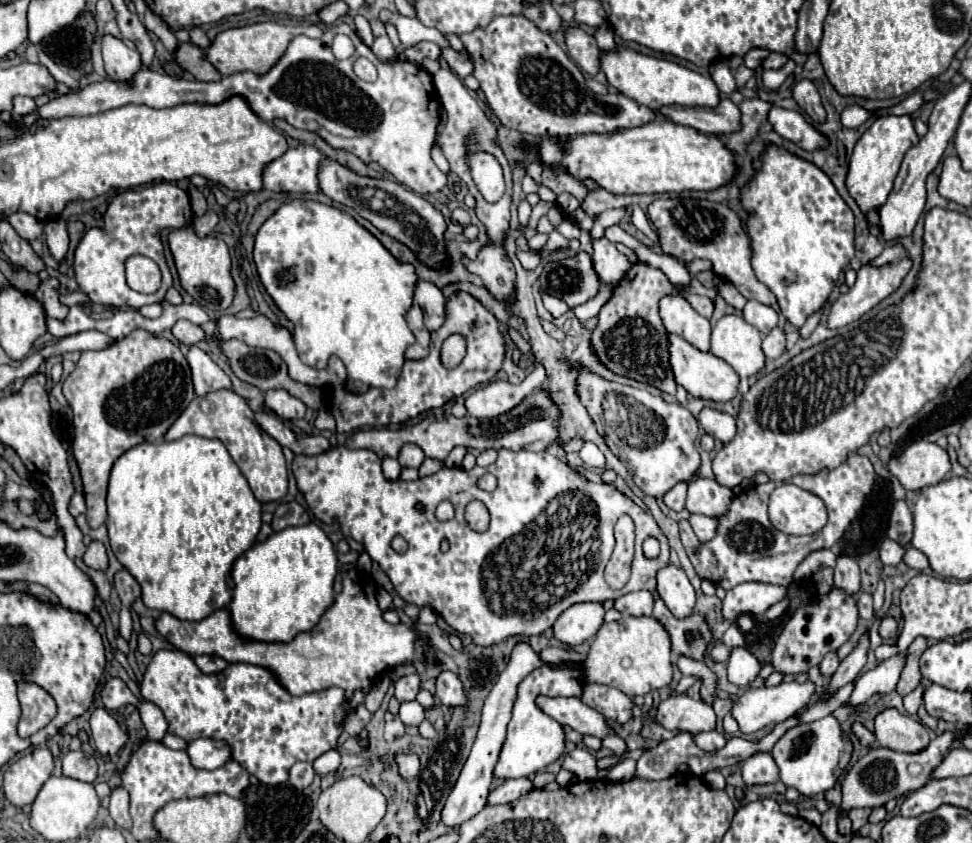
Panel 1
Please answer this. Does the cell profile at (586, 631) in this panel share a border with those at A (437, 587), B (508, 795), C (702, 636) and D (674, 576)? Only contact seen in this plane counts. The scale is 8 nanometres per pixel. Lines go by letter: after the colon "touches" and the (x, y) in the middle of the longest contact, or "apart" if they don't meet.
A: touches (570, 606)
B: apart
C: apart
D: apart

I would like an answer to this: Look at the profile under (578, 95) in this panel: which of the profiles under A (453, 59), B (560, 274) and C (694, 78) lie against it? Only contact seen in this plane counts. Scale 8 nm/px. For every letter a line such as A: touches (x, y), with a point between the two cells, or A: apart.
A: touches (471, 60)
B: apart
C: touches (637, 101)

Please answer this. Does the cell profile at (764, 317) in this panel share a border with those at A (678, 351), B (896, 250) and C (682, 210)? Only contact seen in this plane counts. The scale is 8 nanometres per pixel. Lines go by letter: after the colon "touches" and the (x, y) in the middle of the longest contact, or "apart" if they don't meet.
A: apart
B: apart
C: touches (763, 304)

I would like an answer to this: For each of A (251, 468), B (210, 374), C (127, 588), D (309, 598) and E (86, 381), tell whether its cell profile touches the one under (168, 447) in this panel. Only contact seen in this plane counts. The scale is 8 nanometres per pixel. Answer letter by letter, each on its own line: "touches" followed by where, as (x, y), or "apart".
A: touches (229, 454)
B: apart
C: touches (135, 580)
D: touches (232, 568)
E: touches (129, 448)

